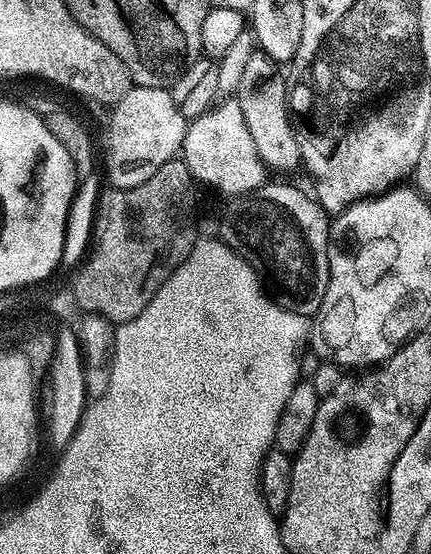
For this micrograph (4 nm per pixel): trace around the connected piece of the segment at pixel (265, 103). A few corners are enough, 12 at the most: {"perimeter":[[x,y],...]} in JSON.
{"perimeter":[[256,51],[236,100],[263,165],[303,164],[287,78]]}

